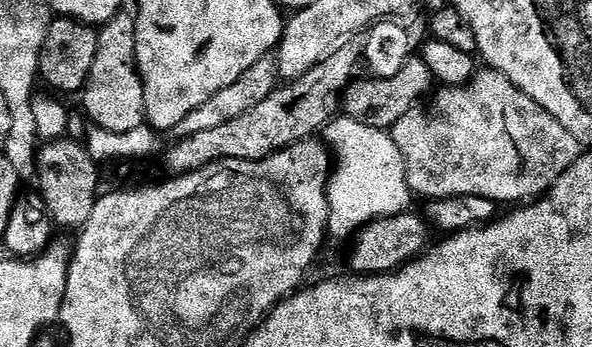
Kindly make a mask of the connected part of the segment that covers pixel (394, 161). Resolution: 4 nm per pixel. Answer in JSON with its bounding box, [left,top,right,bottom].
[324,116,412,238]

